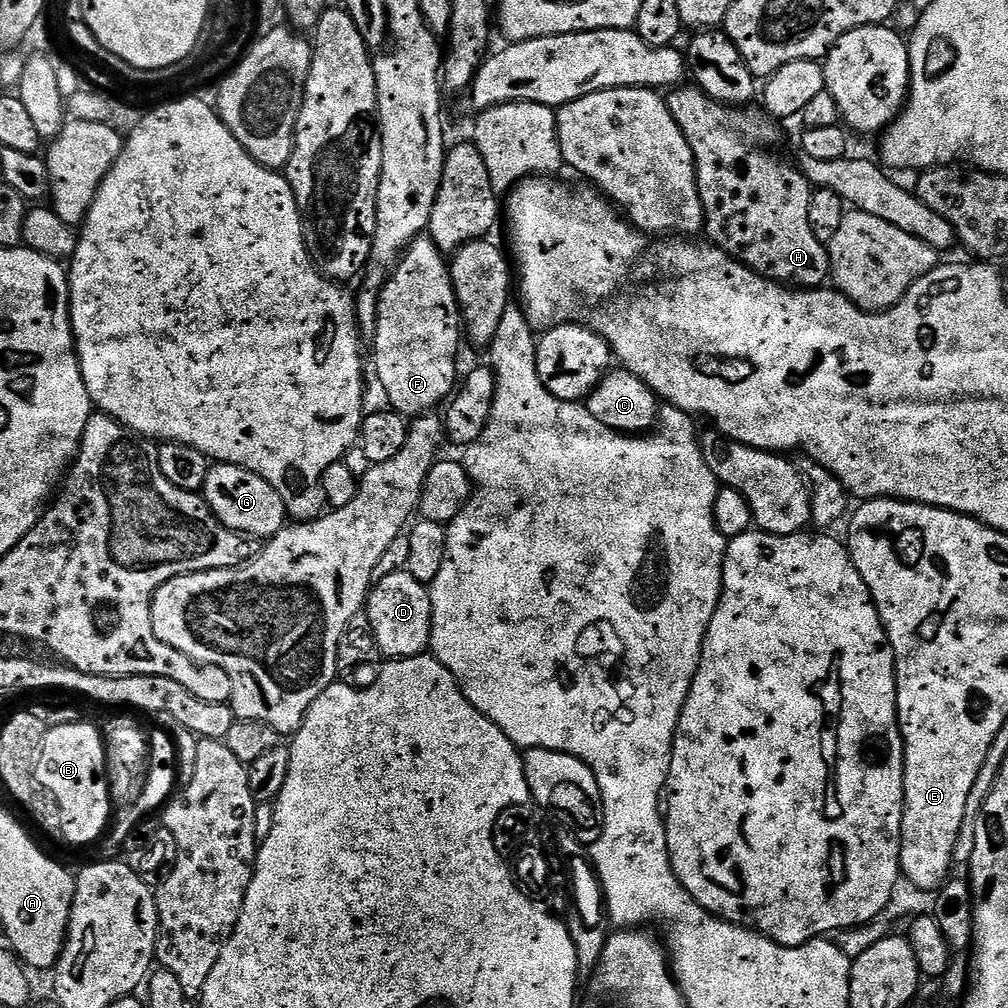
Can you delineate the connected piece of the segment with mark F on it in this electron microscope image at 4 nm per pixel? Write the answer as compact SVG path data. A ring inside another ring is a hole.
M431 239L413 240L400 257L399 264L384 281L379 294L374 343L376 343L376 376L380 379L380 388L384 391L385 398L392 403L389 404L391 411L399 412L405 418L431 413L440 403L443 405L453 395L458 384L456 355L460 352L460 340L462 344L462 321L460 303L456 301L456 291L452 289L449 261L436 251Z

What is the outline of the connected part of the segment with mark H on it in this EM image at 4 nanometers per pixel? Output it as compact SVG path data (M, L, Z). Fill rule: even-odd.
M680 86L669 91L666 99L674 122L678 122L694 154L707 239L734 257L738 263L746 265L760 276L765 276L767 280L795 286L801 290L825 287L830 280L832 264L828 260L826 245L814 238L814 230L810 230L810 198L814 191L812 183L795 163L787 164L786 161L760 149L763 144L776 144L780 140L780 132L775 128L777 125L773 117L756 106L720 104L706 95L700 87L688 87Z

